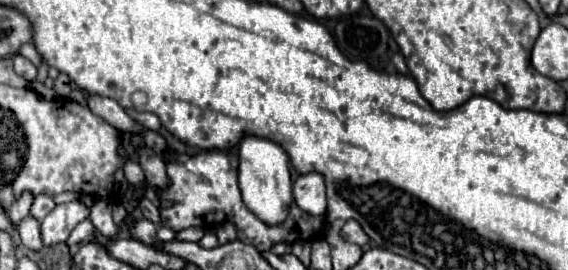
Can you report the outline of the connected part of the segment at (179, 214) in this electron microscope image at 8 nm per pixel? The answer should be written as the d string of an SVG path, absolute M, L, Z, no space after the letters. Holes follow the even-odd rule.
M201 152L197 156L185 156L177 154L175 162L167 162L167 176L171 180L171 186L165 192L159 192L159 198L173 200L175 204L171 208L161 210L163 226L169 226L171 230L179 232L189 226L199 228L213 228L221 224L223 220L233 220L239 232L239 240L245 244L255 246L259 252L269 250L275 242L297 242L301 238L313 238L315 234L315 222L321 220L321 230L325 224L325 218L311 216L297 208L297 204L291 206L289 216L279 226L267 226L257 216L249 212L249 208L241 200L241 192L237 186L237 156L233 152ZM211 214L223 214L223 216L211 216Z

